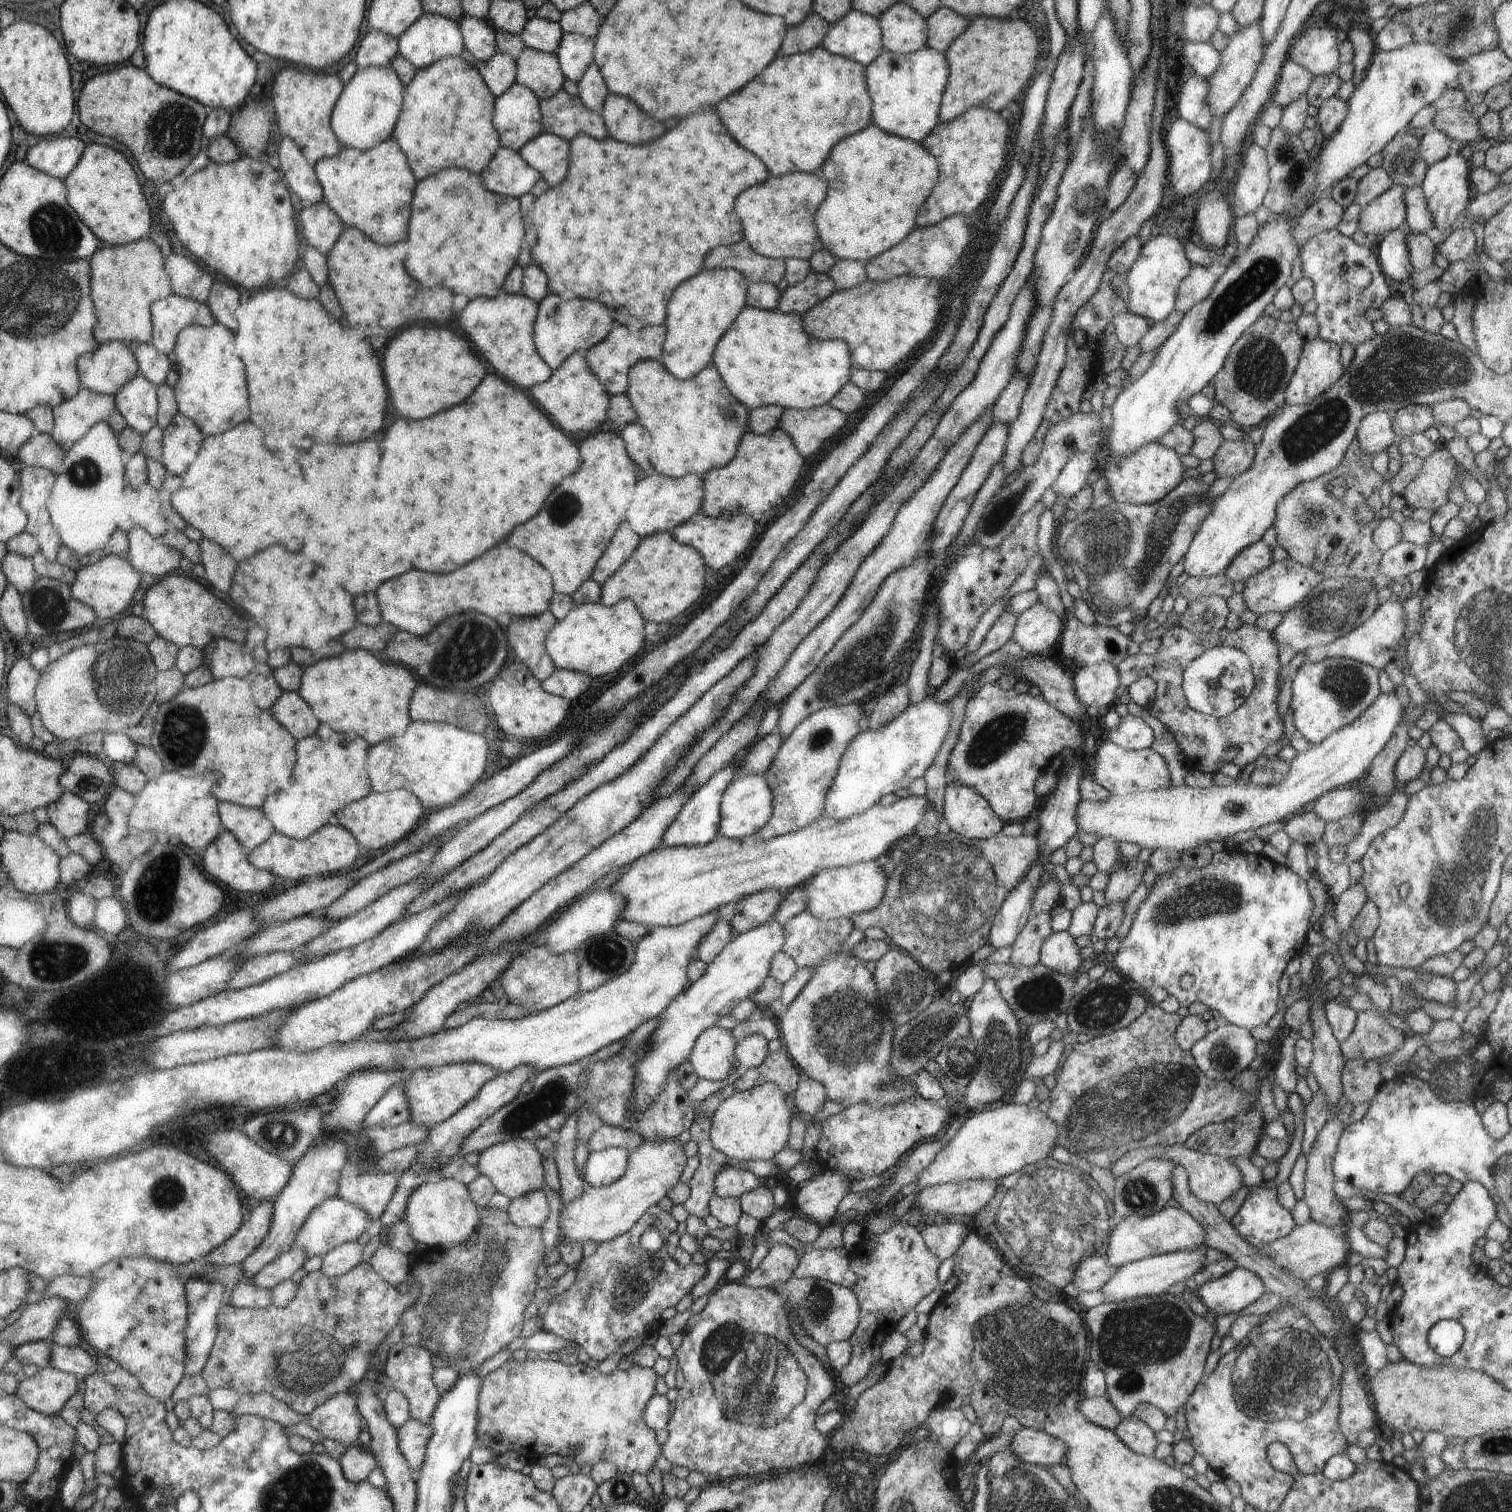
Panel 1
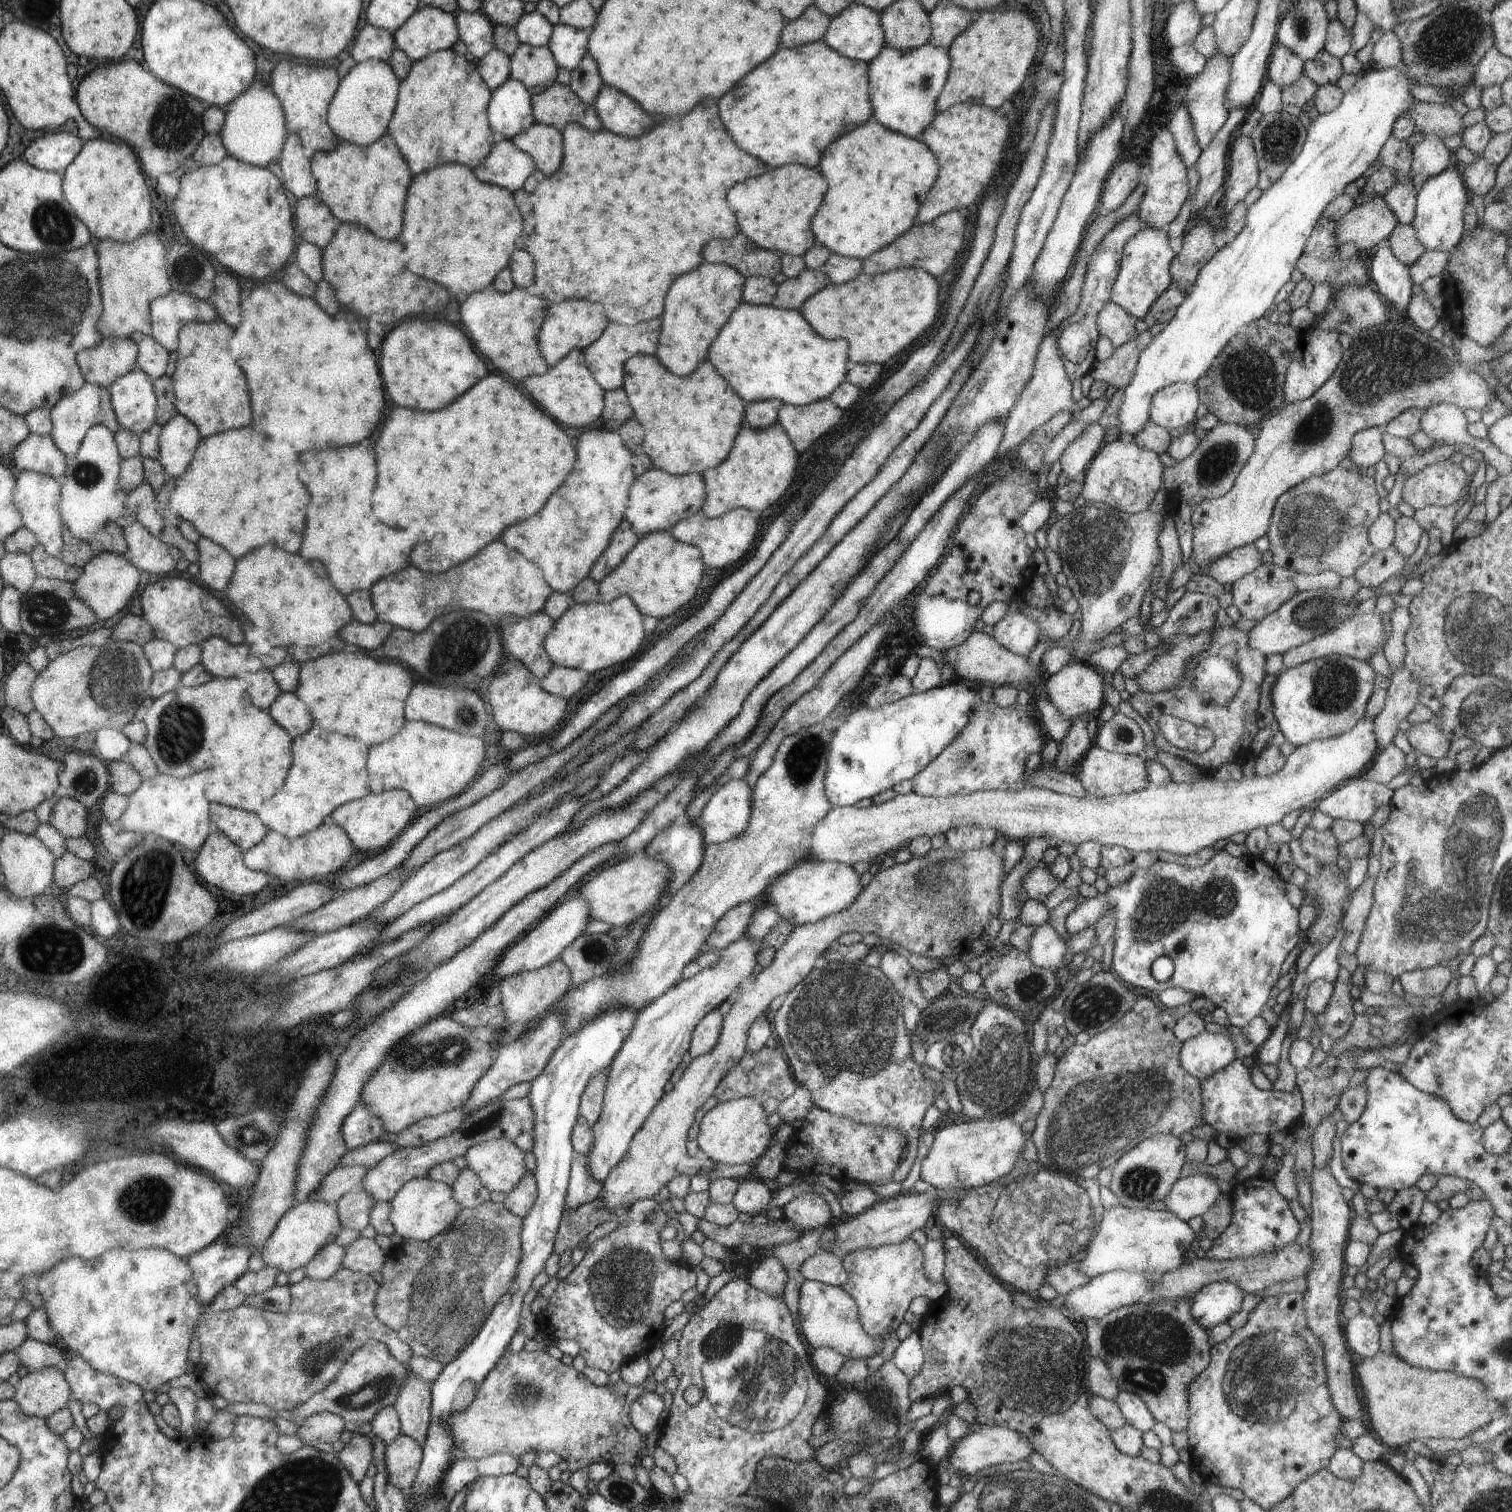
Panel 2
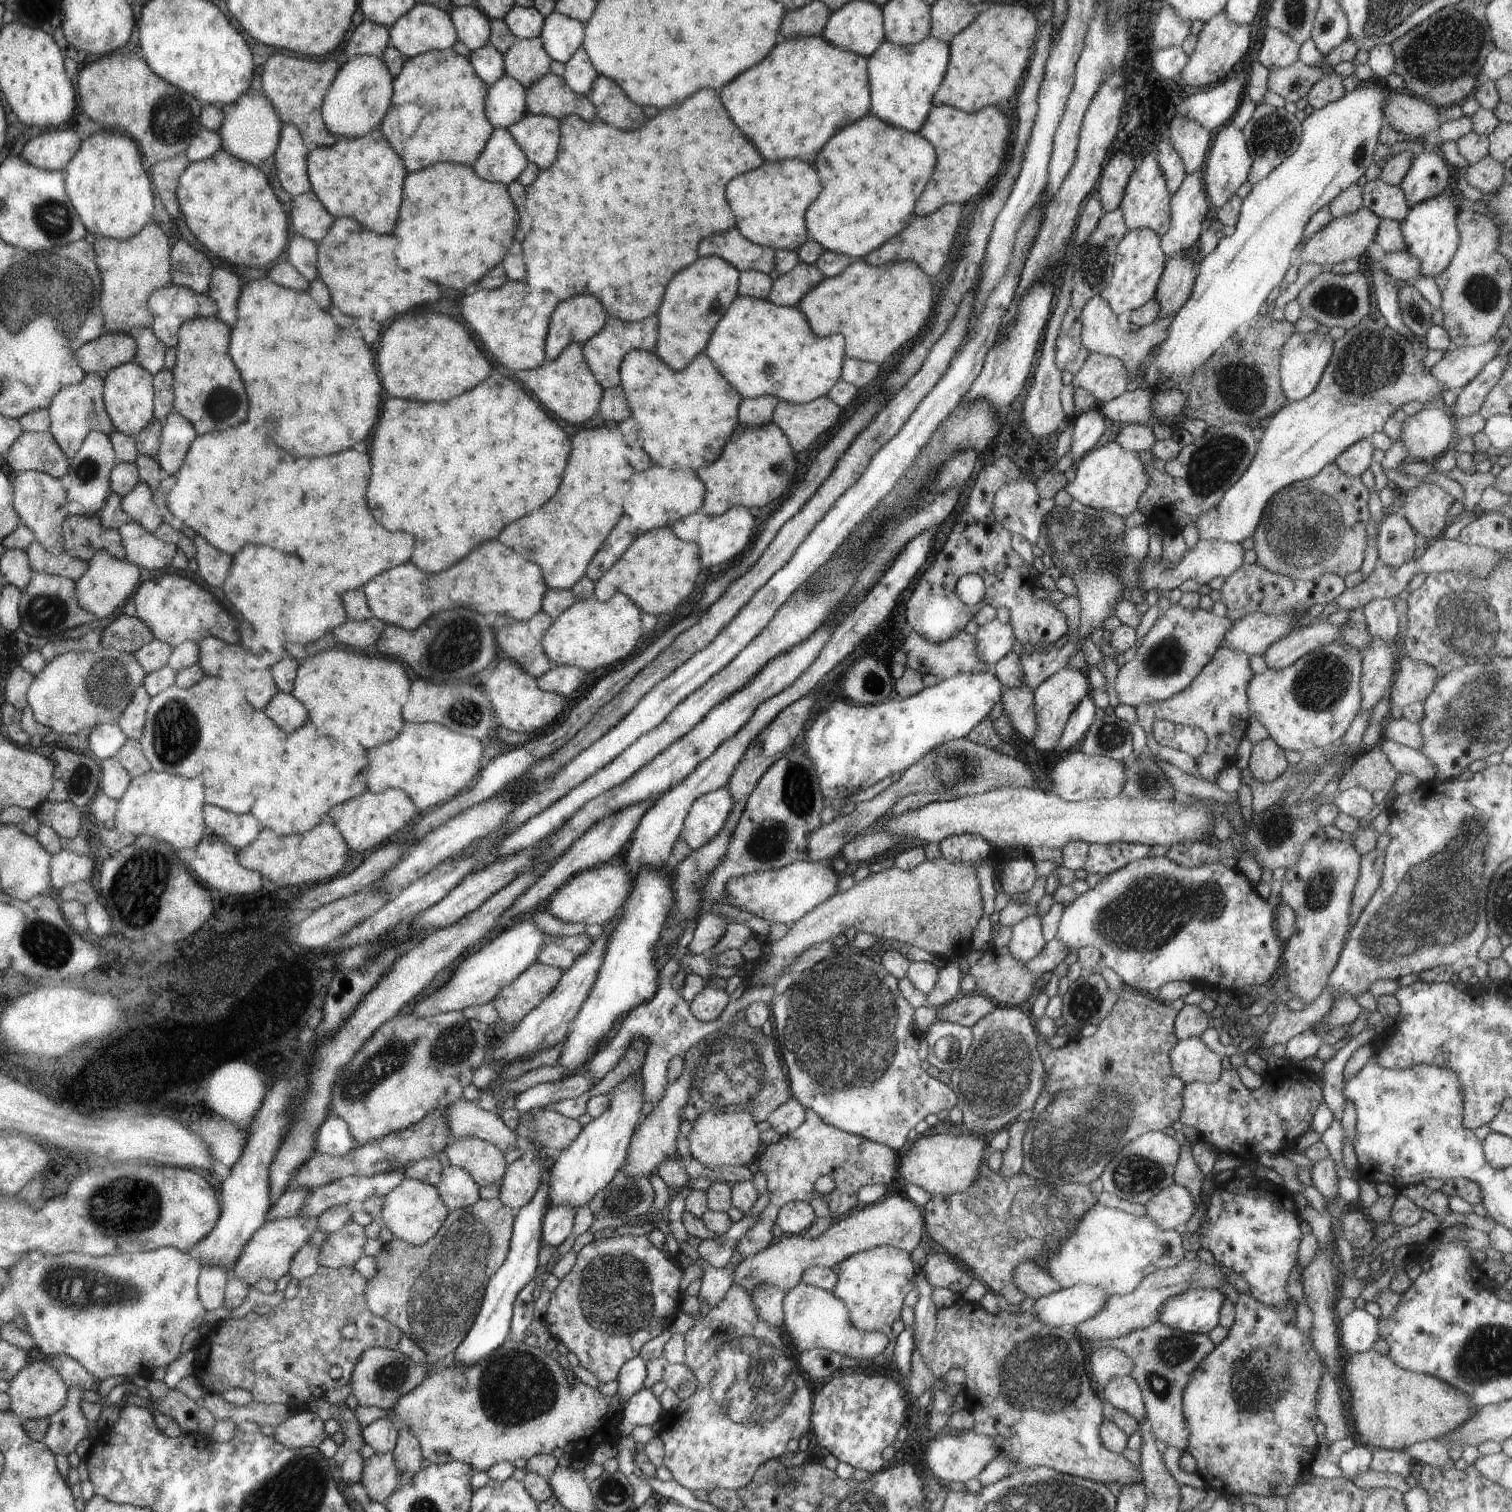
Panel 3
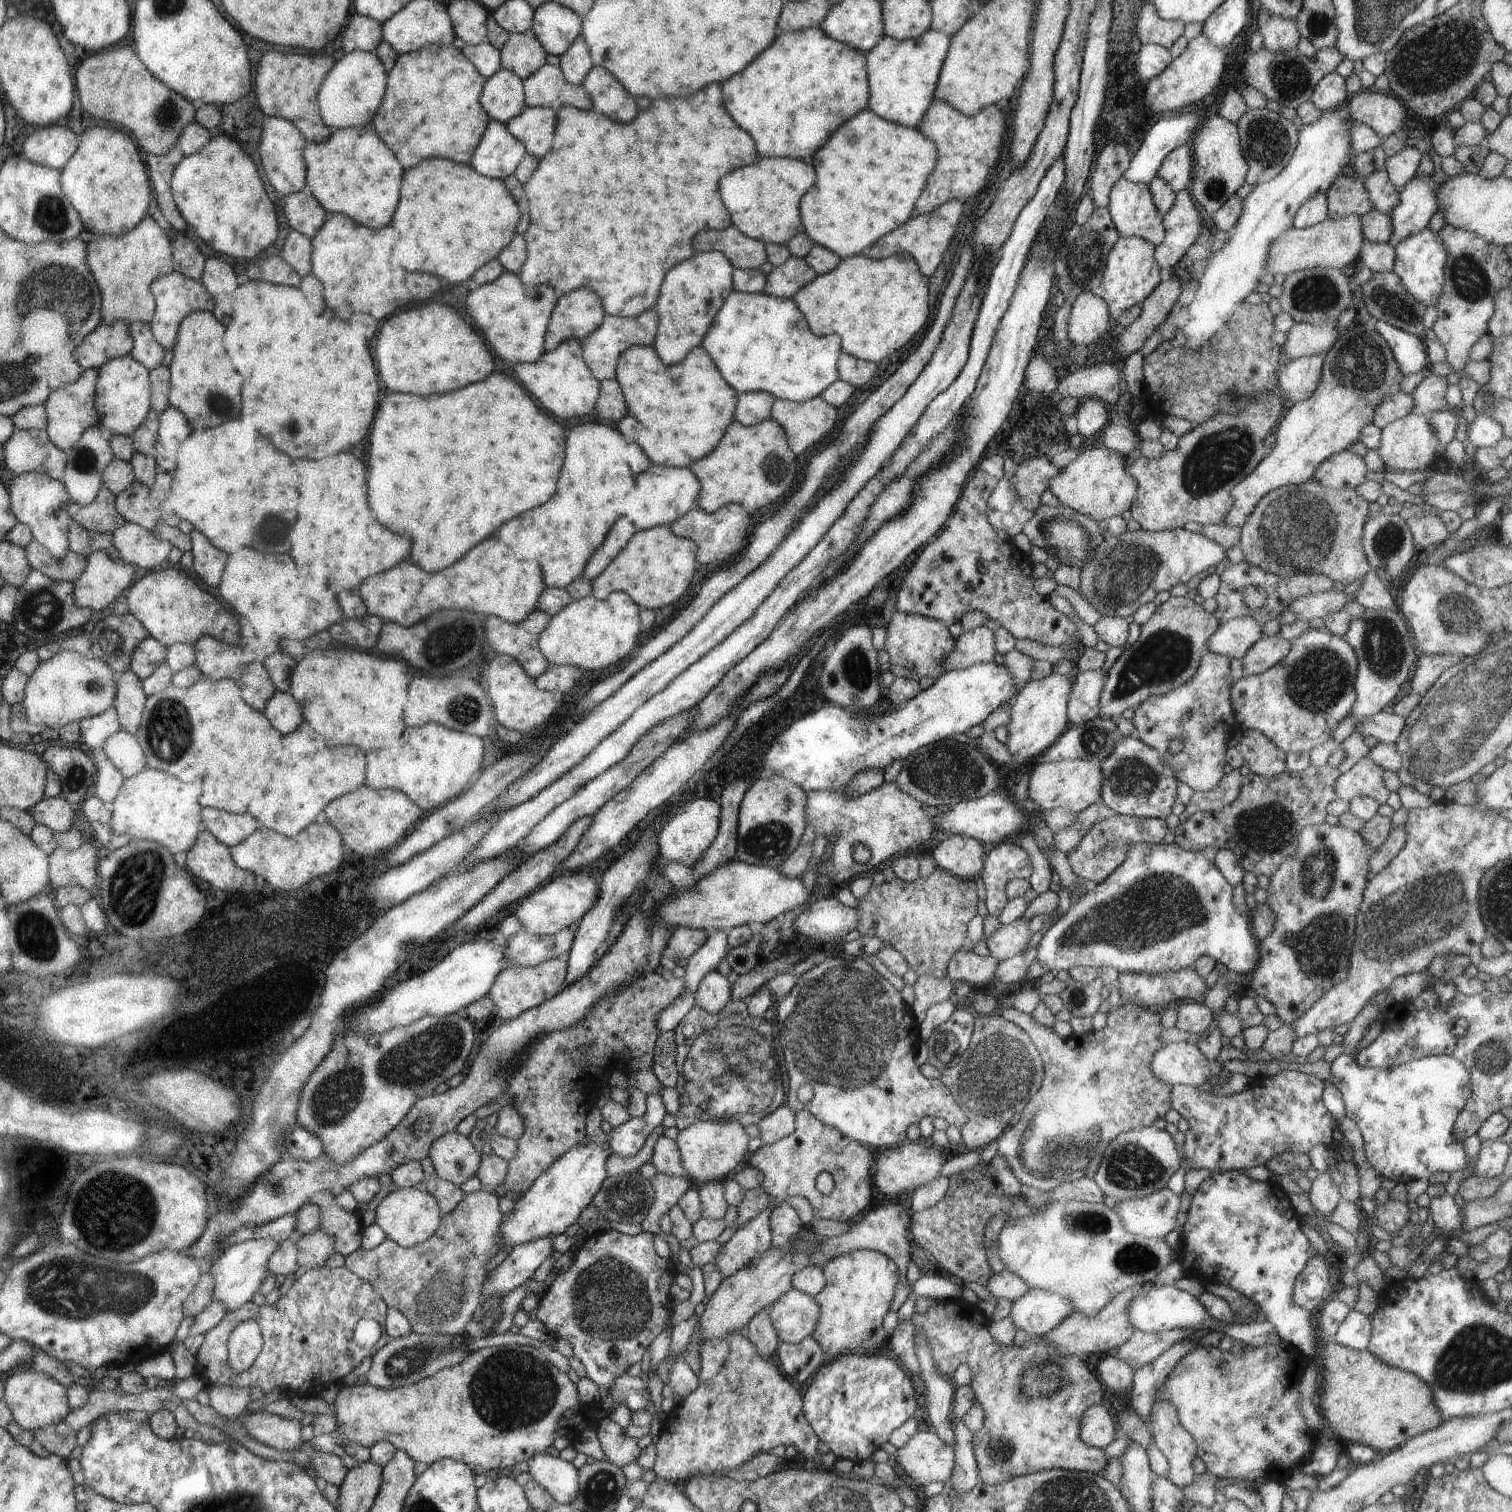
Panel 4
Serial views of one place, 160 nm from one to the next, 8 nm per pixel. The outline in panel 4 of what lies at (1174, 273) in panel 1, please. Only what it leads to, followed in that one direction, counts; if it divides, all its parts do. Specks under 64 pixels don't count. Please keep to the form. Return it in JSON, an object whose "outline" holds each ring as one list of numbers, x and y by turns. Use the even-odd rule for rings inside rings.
{"outline":[[1120,237,1107,254,1104,274,1098,288,1091,293,1100,297,1108,305,1109,314,1116,314,1138,305,1161,283,1164,278,1155,261,1156,247,1147,240,1138,237]]}

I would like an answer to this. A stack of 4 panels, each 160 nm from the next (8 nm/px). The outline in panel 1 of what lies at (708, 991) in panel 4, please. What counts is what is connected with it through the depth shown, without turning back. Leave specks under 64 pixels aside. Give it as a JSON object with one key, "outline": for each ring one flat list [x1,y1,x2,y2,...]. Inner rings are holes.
{"outline":[[719,1023,703,1030,688,1060,696,1076,712,1081,728,1078,736,1061,737,1043,734,1033]]}

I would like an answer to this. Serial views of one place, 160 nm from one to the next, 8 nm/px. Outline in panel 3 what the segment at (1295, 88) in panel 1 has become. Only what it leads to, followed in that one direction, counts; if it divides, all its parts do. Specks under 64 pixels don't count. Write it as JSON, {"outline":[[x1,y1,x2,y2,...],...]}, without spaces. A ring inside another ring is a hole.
{"outline":[[1267,27,1262,48,1258,50,1258,61,1268,70,1286,68,1298,62,1299,48,1298,42,1292,40,1288,34]]}

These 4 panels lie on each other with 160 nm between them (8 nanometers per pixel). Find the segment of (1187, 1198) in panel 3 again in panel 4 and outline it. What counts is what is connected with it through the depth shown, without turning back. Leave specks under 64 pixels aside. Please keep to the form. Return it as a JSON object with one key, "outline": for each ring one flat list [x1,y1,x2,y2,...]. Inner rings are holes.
{"outline":[[1164,1187,1162,1190,1153,1192,1145,1197,1136,1197,1123,1201,1118,1200,1115,1204,1115,1211,1123,1221,1124,1230,1127,1230,1129,1233,1148,1237,1149,1239,1164,1239,1169,1232,1174,1231,1176,1226,1176,1218,1178,1218,1181,1205,1179,1196]]}

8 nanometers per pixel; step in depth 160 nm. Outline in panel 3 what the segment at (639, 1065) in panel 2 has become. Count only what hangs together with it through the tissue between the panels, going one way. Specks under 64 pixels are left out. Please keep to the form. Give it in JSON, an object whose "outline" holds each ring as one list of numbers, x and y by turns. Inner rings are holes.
{"outline":[[639,1069,615,1087,609,1109,584,1124,571,1145,557,1153,556,1166,552,1168,552,1178,548,1180,550,1210,542,1218,542,1246,558,1248,562,1245,572,1232,579,1208,595,1199,596,1192,608,1187,615,1179,616,1172,623,1168,632,1135,643,1119,639,1112,643,1103,643,1076]]}

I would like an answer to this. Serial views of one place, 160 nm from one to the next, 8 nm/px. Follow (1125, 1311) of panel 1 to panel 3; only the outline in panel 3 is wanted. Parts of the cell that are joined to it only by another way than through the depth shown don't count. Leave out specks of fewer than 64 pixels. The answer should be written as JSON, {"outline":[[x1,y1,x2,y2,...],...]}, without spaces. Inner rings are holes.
{"outline":[[1156,1321,1145,1329,1138,1329,1119,1339,1093,1342,1096,1349,1114,1347,1135,1360,1131,1375,1140,1387,1155,1440,1185,1452,1189,1447,1189,1430,1183,1415,1183,1390,1189,1374,1214,1350,1215,1345,1210,1336,1188,1334]]}

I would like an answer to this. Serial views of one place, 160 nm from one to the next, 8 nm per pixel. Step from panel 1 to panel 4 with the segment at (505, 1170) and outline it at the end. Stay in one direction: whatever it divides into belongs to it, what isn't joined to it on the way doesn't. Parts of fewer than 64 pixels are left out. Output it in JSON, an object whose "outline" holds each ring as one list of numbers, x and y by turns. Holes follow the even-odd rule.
{"outline":[[455,1130,437,1138,430,1145,427,1156,432,1161,435,1173,442,1180,455,1185,475,1176,485,1158,476,1152,468,1136]]}

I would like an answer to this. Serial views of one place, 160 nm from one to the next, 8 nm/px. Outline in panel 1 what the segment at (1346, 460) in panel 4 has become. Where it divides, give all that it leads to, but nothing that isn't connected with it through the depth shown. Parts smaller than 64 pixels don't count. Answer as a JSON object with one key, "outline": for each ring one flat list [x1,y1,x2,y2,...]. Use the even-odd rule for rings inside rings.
{"outline":[[1378,411,1368,413,1360,421,1356,431,1356,440,1363,451,1371,455,1380,454,1398,440,1398,436,1393,431,1391,418,1391,414]]}

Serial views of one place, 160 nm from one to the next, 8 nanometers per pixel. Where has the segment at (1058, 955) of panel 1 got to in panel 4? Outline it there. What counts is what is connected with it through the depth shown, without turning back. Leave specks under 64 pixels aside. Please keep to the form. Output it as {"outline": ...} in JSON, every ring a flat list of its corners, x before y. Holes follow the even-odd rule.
{"outline":[[1018,919,1009,925,1002,925,994,934,985,937,986,946,997,961,1011,959,1016,955,1024,954,1022,950,1026,948,1031,937,1038,936,1031,934,1028,928,1029,921]]}

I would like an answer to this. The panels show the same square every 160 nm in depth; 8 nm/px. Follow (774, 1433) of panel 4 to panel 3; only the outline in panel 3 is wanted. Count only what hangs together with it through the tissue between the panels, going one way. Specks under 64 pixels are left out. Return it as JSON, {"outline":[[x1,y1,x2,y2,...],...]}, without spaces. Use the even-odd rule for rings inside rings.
{"outline":[[734,1284,708,1315,702,1316,684,1334,685,1358,682,1364,692,1370,696,1391,671,1410,672,1422,661,1427,658,1433,665,1450,663,1466,670,1470,673,1481,683,1488,692,1492,705,1490,708,1494,716,1488,739,1490,751,1483,760,1464,782,1456,788,1440,810,1432,810,1412,815,1407,815,1400,812,1400,812,1390,806,1386,804,1378,796,1374,798,1362,782,1350,782,1346,786,1346,782,1328,766,1324,756,1316,752,1294]]}

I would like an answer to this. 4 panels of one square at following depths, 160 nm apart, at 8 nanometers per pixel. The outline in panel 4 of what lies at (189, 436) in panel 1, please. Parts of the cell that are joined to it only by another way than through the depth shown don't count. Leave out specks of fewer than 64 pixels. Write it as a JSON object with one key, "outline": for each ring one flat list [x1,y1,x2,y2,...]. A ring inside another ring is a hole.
{"outline":[[173,406,159,414,159,440,155,449,160,471,173,471,178,461,181,442,192,432,187,418]]}

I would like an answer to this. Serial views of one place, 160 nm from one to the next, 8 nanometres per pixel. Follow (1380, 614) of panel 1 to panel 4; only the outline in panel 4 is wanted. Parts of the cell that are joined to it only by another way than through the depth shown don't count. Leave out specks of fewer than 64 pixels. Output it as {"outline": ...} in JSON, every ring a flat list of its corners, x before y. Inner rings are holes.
{"outline":[[1279,634,1262,635,1242,657,1243,676,1249,677,1266,672,1288,654,1290,647,1291,641,1282,638]]}

